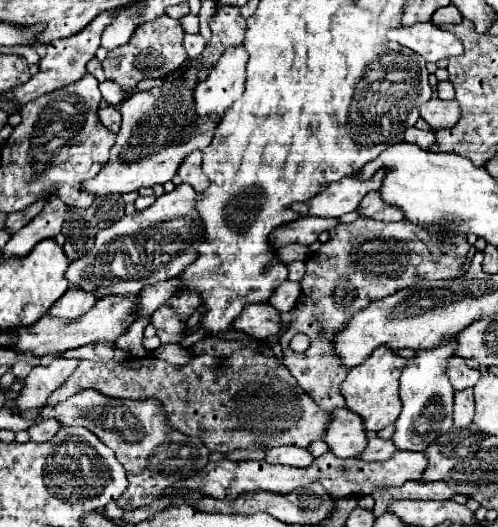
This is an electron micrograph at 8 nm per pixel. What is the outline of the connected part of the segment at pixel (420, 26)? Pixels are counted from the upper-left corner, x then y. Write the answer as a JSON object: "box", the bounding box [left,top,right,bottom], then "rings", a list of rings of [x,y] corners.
{"box":[386,23,462,61],"rings":[[[416,23],[410,27],[398,27],[386,32],[389,41],[412,49],[426,61],[440,61],[454,55],[462,55],[462,43],[448,31],[438,29],[434,23]]]}

